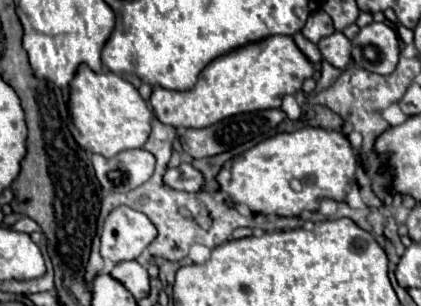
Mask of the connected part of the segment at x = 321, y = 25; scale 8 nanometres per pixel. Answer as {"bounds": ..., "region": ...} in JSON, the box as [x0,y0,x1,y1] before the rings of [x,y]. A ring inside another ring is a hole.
{"bounds":[302,10,334,44],"region":[[[318,10],[318,12],[310,14],[310,18],[308,18],[306,26],[302,28],[302,32],[304,32],[304,36],[306,36],[310,42],[318,44],[320,38],[324,38],[324,36],[328,36],[328,34],[334,34],[332,18],[330,18],[324,10]]]}

